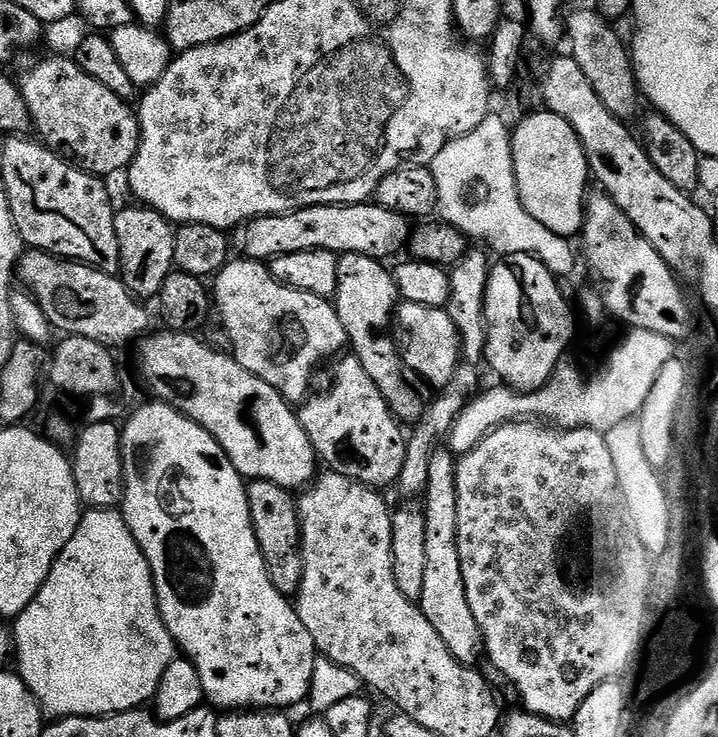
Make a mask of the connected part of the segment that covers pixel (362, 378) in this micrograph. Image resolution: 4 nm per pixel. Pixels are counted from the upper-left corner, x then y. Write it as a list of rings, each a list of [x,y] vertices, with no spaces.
[[[341,355],[331,361],[330,367],[332,369],[321,380],[319,377],[318,388],[320,384],[321,392],[313,391],[299,405],[298,415],[302,422],[302,430],[306,430],[317,457],[323,463],[325,460],[328,463],[325,465],[331,471],[351,480],[357,480],[360,484],[365,484],[367,488],[384,490],[387,484],[395,485],[402,474],[402,462],[406,462],[406,450],[408,449],[406,432],[400,429],[403,428],[401,421],[396,419],[386,398],[382,398],[378,386],[374,386],[374,378],[366,374],[362,362],[358,362],[356,356]]]

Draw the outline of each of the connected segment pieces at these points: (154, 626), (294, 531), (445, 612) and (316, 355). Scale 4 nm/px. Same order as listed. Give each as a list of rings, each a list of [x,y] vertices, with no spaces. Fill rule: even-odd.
[[[93,508],[85,511],[78,522],[78,530],[74,530],[74,538],[66,542],[66,546],[58,554],[42,590],[26,606],[26,610],[14,620],[14,664],[18,674],[30,686],[34,698],[40,707],[52,718],[66,716],[112,716],[115,712],[128,712],[131,708],[138,708],[155,697],[158,682],[162,682],[162,674],[166,674],[166,666],[177,655],[176,641],[172,639],[170,630],[160,613],[160,604],[156,600],[156,583],[152,580],[152,571],[148,559],[142,554],[134,534],[130,534],[130,526],[124,520],[123,511],[110,508]]]
[[[265,480],[251,481],[247,489],[250,518],[254,526],[254,534],[258,538],[258,546],[262,550],[262,558],[266,562],[266,570],[274,586],[282,595],[289,598],[295,597],[300,591],[304,573],[300,549],[300,509],[297,497],[289,489]]]
[[[444,446],[437,447],[430,458],[430,478],[422,497],[422,511],[426,518],[426,567],[418,603],[422,614],[426,614],[426,622],[430,622],[438,638],[446,642],[446,650],[450,650],[458,662],[476,666],[486,649],[478,618],[474,618],[474,610],[470,610],[470,598],[466,598],[466,582],[462,582],[462,558],[458,558],[456,462],[457,457]]]
[[[229,259],[228,263],[216,273],[214,277],[216,285],[213,283],[210,288],[218,316],[220,312],[220,324],[228,335],[227,347],[231,356],[238,362],[238,366],[246,366],[250,374],[274,386],[274,390],[278,390],[278,394],[282,394],[282,398],[289,404],[299,405],[313,387],[312,368],[318,367],[323,360],[328,362],[339,357],[345,351],[348,335],[346,330],[342,330],[342,318],[338,318],[332,300],[322,298],[318,294],[310,294],[306,290],[291,288],[275,280],[272,277],[271,267],[265,261],[239,259]]]

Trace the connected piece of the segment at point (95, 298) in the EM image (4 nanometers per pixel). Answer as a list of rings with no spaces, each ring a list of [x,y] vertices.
[[[28,250],[18,261],[18,280],[42,306],[53,329],[69,336],[81,336],[105,346],[128,344],[149,331],[148,312],[141,301],[129,292],[119,275],[111,276],[81,264],[79,260],[66,260],[51,256],[49,252]]]

